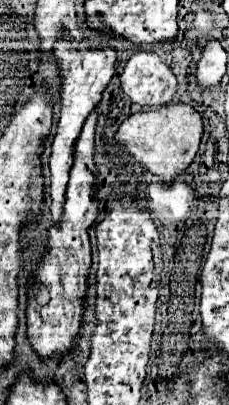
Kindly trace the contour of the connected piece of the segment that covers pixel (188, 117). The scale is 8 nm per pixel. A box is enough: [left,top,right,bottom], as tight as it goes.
[114,105,202,185]

